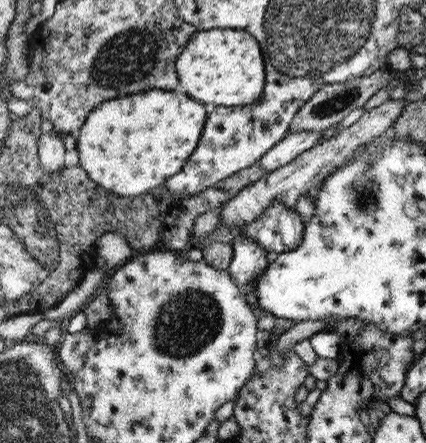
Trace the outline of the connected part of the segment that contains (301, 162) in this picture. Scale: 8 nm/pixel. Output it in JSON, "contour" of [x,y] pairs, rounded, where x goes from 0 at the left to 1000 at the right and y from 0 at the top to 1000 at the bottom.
{"contour":[[[953,223],[908,226],[887,242],[859,248],[850,262],[826,282],[812,287],[784,309],[768,314],[749,327],[730,332],[714,348],[704,348],[688,366],[655,377],[631,393],[615,397],[606,409],[582,415],[573,427],[519,463],[514,503],[545,512],[570,512],[606,494],[627,467],[643,458],[657,458],[683,467],[695,476],[695,460],[704,442],[746,422],[789,377],[822,359],[824,345],[850,325],[873,318],[894,300],[920,291],[923,273],[939,260],[946,242],[958,235]]]}

